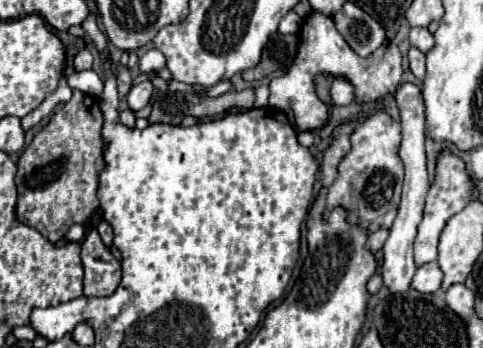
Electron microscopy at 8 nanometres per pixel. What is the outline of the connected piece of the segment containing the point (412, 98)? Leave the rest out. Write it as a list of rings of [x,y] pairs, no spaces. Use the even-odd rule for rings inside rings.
[[[403,82],[399,84],[395,92],[395,104],[399,108],[399,124],[401,124],[401,146],[399,146],[399,158],[403,160],[405,168],[405,180],[403,180],[403,192],[399,202],[399,212],[389,228],[389,236],[383,244],[383,264],[381,264],[381,276],[389,292],[405,292],[411,284],[411,278],[415,274],[415,262],[413,262],[413,240],[417,236],[417,226],[423,218],[425,208],[425,196],[429,190],[429,176],[425,166],[425,106],[421,90],[411,84]]]

